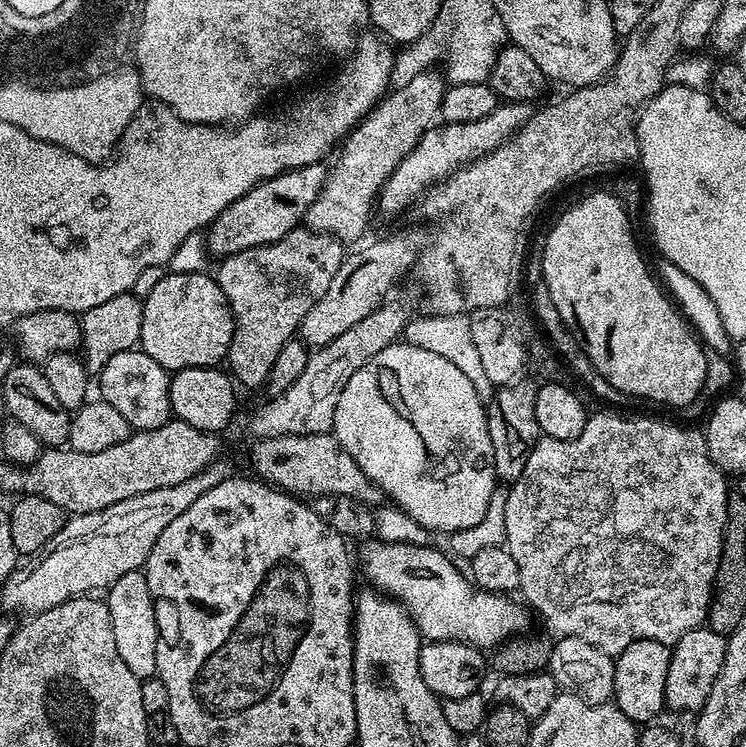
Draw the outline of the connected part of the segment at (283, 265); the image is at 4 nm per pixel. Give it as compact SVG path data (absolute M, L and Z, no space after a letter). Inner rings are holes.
M298 226L278 242L254 246L250 250L242 250L219 261L220 269L214 272L214 279L219 284L222 294L226 294L236 323L226 368L241 389L263 389L267 385L274 358L278 358L278 350L282 350L284 343L299 333L302 318L306 318L306 310L310 310L310 306L314 306L314 302L318 302L318 298L326 294L326 289L334 279L334 274L338 274L338 266L342 266L345 255L345 245L335 236L325 232L313 232L307 226Z

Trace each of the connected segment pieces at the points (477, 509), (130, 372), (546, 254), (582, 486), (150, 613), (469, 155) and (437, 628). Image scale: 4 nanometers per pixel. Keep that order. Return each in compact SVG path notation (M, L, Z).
M403 342L386 346L382 354L374 354L374 358L370 358L370 362L366 362L366 366L362 366L362 370L358 370L358 374L354 374L350 382L346 382L346 390L342 390L342 398L338 398L338 410L334 410L332 432L337 442L346 450L346 454L350 454L350 458L354 458L358 466L362 466L362 470L382 489L385 497L395 507L409 515L414 522L427 528L429 533L464 532L467 528L478 527L487 518L488 507L492 504L492 495L498 487L494 470L494 446L490 442L490 430L488 429L488 413L485 401L478 394L478 390L474 390L470 378L466 378L466 374L462 374L462 370L454 366L454 362L433 354L431 350L422 350L422 346Z
M136 348L126 350L122 354L114 354L114 358L110 358L106 366L102 366L98 380L99 395L106 402L110 402L114 410L119 410L122 418L126 418L126 422L130 422L135 431L153 432L166 426L166 422L173 419L170 406L172 377L166 369L158 366L158 362L154 362L154 358L150 358L150 354Z
M611 191L582 197L573 208L566 209L557 218L556 225L542 242L543 282L550 290L562 322L606 382L628 398L637 396L640 400L653 400L656 404L673 404L672 408L677 410L694 403L704 392L706 348L686 323L668 292L658 283L649 262L644 261L632 237L631 222L623 203Z
M606 410L606 411L610 411L610 412L595 412L595 411L593 411L593 412L592 412L592 413L591 413L591 415L589 415L589 418L588 418L588 421L587 421L587 422L586 422L586 426L585 426L585 427L584 427L584 429L583 429L583 430L582 430L582 434L578 434L578 438L574 438L574 439L573 439L573 440L549 440L549 439L547 439L547 438L541 438L541 439L540 439L540 440L539 440L539 442L538 442L538 443L536 443L536 445L534 445L534 447L533 447L533 448L531 448L531 450L529 450L529 451L528 451L528 457L527 457L527 458L526 458L526 467L524 467L524 468L523 468L523 469L522 469L522 474L521 474L521 475L520 475L520 477L518 477L518 479L516 479L516 480L514 480L514 481L511 481L511 484L510 484L510 487L509 487L509 488L512 488L512 489L510 489L510 490L509 490L509 492L508 492L508 497L506 497L506 498L505 498L505 500L504 500L504 540L505 540L505 541L504 541L504 540L503 540L503 543L504 543L504 544L505 544L505 545L506 545L506 547L507 547L507 550L508 550L508 553L509 553L509 554L511 554L511 555L512 555L512 557L513 557L513 558L514 558L514 562L518 562L518 578L519 578L519 579L520 579L520 586L519 586L519 591L520 591L520 592L521 592L521 593L523 593L523 592L524 592L524 596L525 596L525 597L524 597L524 596L523 596L523 599L524 599L524 600L525 600L525 601L526 601L526 604L527 604L527 607L528 607L528 608L529 608L529 609L532 609L532 610L534 610L534 612L535 612L535 608L536 608L536 612L537 612L537 614L538 614L538 615L540 615L540 616L541 616L541 618L542 618L542 619L544 619L544 620L545 620L545 622L546 622L546 623L548 623L548 624L549 624L549 626L550 626L550 627L552 627L552 628L553 628L553 630L554 630L554 631L556 631L556 634L559 634L559 635L560 635L560 636L573 636L573 637L574 637L574 638L582 638L582 639L584 639L584 640L585 640L585 641L586 641L586 642L590 642L590 646L598 646L598 650L602 650L602 651L603 651L603 652L605 652L605 653L606 653L606 654L607 654L607 656L611 656L611 657L613 657L613 658L615 658L615 657L617 657L617 656L620 656L620 655L621 655L621 654L622 654L622 650L626 650L626 646L630 646L630 644L631 644L631 643L632 643L632 642L638 642L638 641L639 641L639 640L653 640L653 641L654 641L654 642L662 642L662 643L663 643L663 644L667 644L667 645L669 645L669 646L671 646L671 645L673 645L673 644L676 644L676 643L677 643L677 642L678 642L678 638L682 638L682 634L686 634L686 633L687 633L687 632L689 632L689 631L690 631L690 630L694 630L694 629L695 629L695 628L699 628L699 627L701 627L701 625L703 625L703 624L704 624L704 623L705 623L705 621L707 621L707 618L708 618L708 609L709 609L709 608L710 608L710 606L711 606L711 600L712 600L712 591L713 591L713 584L714 584L714 582L715 582L715 576L716 576L716 571L717 571L717 570L718 570L718 566L719 566L719 556L720 556L720 555L721 555L721 554L722 554L722 546L723 546L723 532L724 532L724 531L725 531L725 530L726 530L726 522L727 522L727 498L728 498L728 495L729 495L729 493L730 493L730 480L729 480L729 477L728 477L728 476L727 476L727 475L725 475L725 473L723 473L723 472L721 472L721 471L720 471L720 467L719 467L719 466L717 466L717 464L715 464L715 462L714 462L714 461L712 461L712 459L711 459L711 458L710 458L710 454L709 454L709 453L708 453L708 447L707 447L707 446L706 446L706 442L705 442L705 441L704 441L704 434L703 434L703 431L701 431L701 429L700 429L700 428L699 428L699 427L697 427L697 428L688 428L688 427L692 427L692 426L685 426L685 425L684 425L684 424L683 424L683 423L680 423L680 422L673 422L673 423L674 423L674 424L667 424L667 422L666 422L666 421L664 421L664 420L651 420L651 418L650 418L650 417L648 417L648 416L615 416L615 414L614 414L614 413L612 413L612 412L615 412L615 411L612 411L612 410Z
M143 571L122 574L118 582L106 589L106 603L110 610L110 622L114 626L114 642L118 645L122 662L126 662L130 674L142 682L155 677L156 643L160 635L156 625L156 602L152 599Z
M501 103L486 118L478 118L478 122L465 124L444 124L443 127L433 126L425 132L424 137L414 146L414 150L396 167L394 174L388 176L378 197L378 208L386 215L404 212L425 190L441 180L451 176L464 165L477 160L479 156L487 156L499 144L506 142L523 126L530 115L528 104Z
M377 538L369 539L360 545L358 568L376 588L381 588L388 596L393 596L395 603L413 620L425 641L459 640L461 644L472 644L481 650L491 650L497 644L503 644L521 634L527 633L529 609L519 599L503 592L482 592L477 590L471 579L464 576L452 565L448 556L443 556L433 546L412 544L391 544Z

